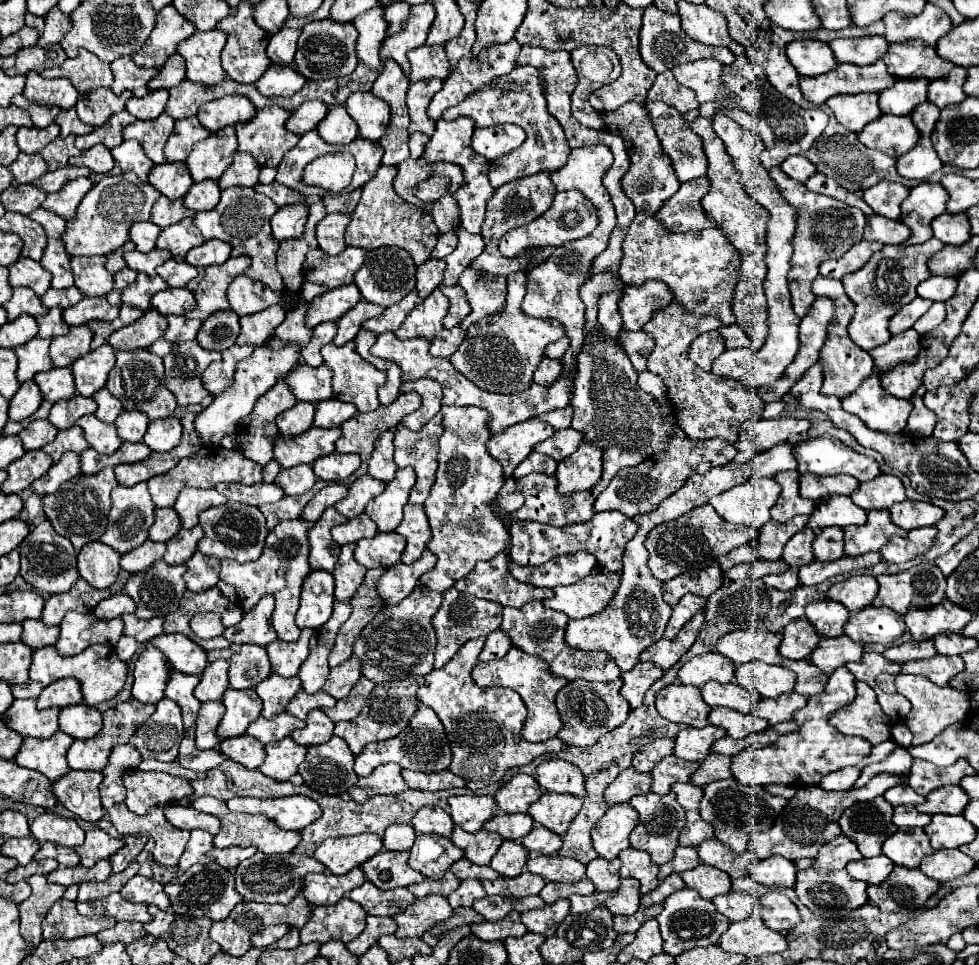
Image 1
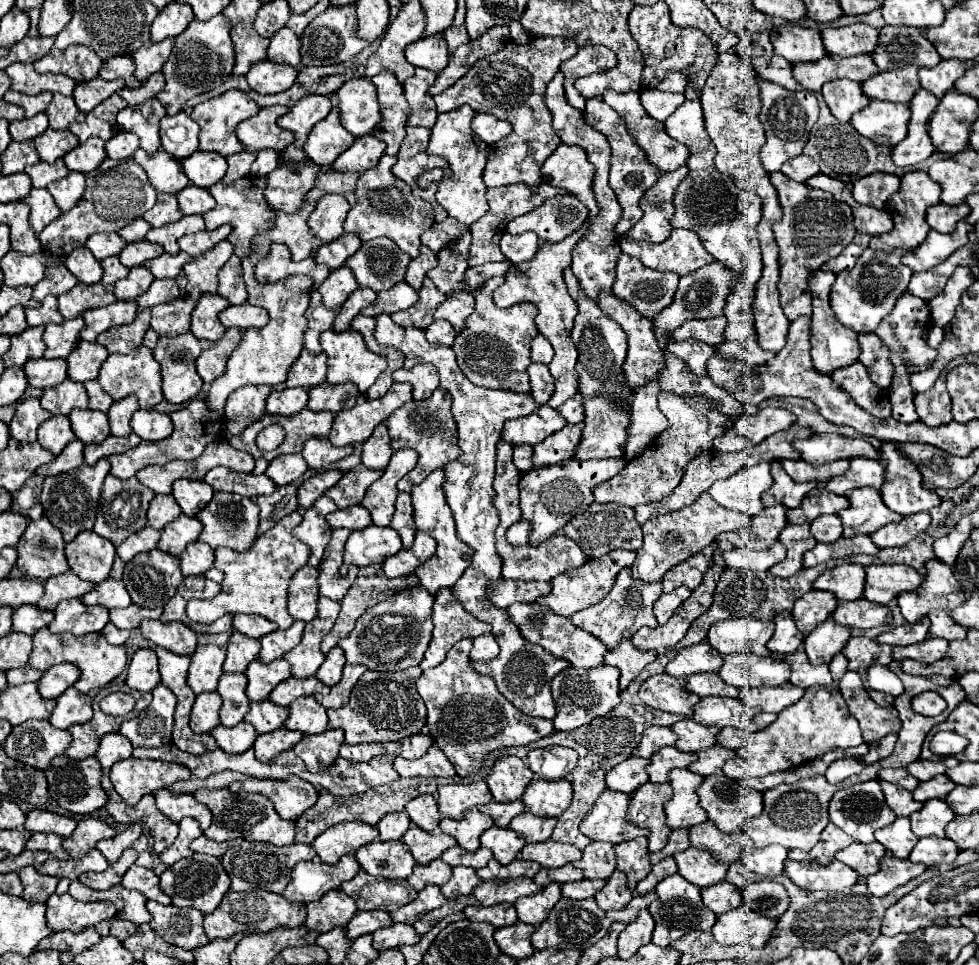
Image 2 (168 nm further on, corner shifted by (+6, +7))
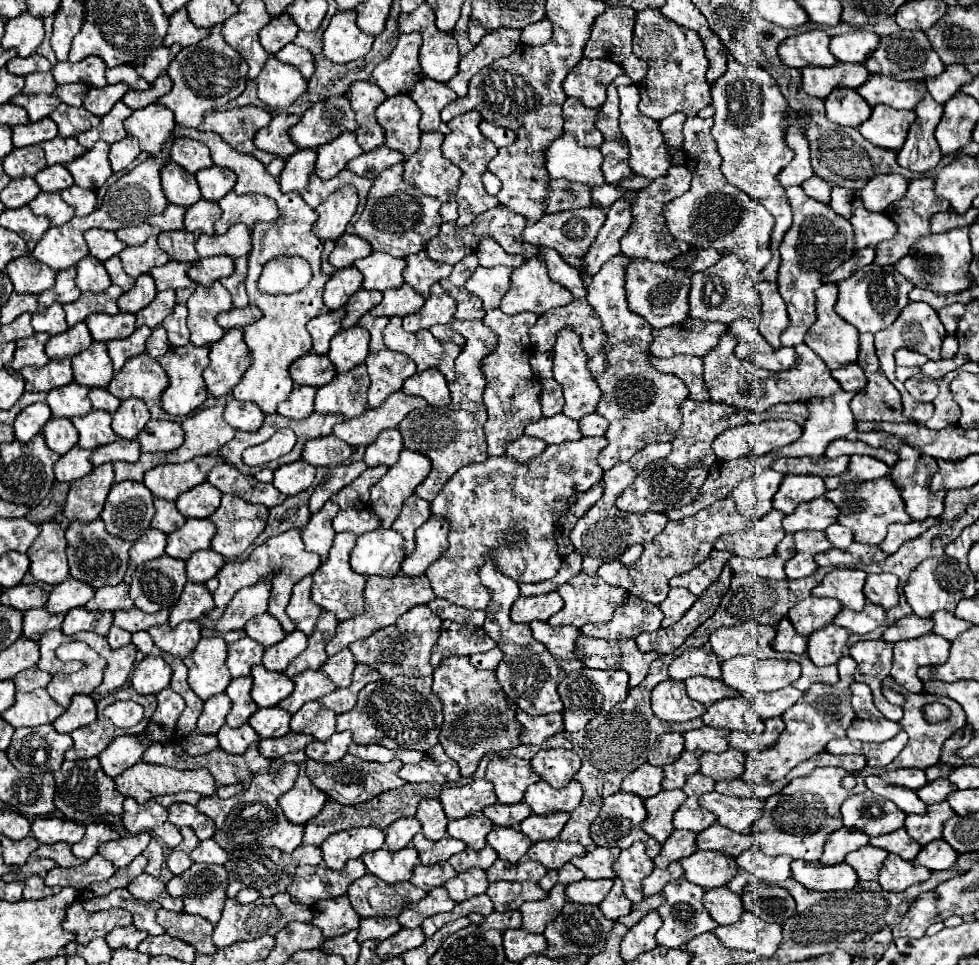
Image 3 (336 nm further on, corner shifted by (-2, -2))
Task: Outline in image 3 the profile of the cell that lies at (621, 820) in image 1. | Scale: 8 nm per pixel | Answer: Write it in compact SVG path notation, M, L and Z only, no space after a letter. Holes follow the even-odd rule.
M618 791L602 803L598 817L590 825L590 835L598 847L618 847L626 849L634 841L648 841L642 831L642 821L646 817L644 803L638 795Z

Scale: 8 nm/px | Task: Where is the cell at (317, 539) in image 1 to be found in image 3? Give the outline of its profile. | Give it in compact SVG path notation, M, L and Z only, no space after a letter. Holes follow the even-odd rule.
M328 501L318 513L314 513L308 521L308 525L302 529L302 541L308 551L314 551L320 555L320 561L328 559L328 551L332 547L336 531L332 529L332 519L340 511L340 507L334 501Z

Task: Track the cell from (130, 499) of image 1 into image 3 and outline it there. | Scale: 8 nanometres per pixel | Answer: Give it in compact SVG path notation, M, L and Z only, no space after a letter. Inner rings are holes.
M136 481L114 483L100 513L106 531L126 541L136 541L150 527L152 515L152 493Z

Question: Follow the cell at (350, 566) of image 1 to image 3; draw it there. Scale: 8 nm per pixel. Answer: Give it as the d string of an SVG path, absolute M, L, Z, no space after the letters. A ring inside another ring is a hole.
M336 533L336 539L334 539L334 545L330 549L328 561L324 561L316 569L316 573L312 575L314 577L314 585L312 585L314 603L318 603L326 611L332 611L338 621L346 621L354 615L364 613L364 609L366 609L366 603L364 603L364 597L362 597L366 579L360 577L358 573L354 573L350 569L350 563L348 563L348 557L350 557L350 551L354 549L354 543L356 543L354 533Z

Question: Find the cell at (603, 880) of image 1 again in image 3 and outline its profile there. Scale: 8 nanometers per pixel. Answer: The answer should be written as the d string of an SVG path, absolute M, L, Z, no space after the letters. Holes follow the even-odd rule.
M594 849L590 853L586 853L584 857L574 857L570 863L576 865L578 869L584 871L584 875L588 879L614 879L614 871L612 871L612 863L618 855L614 853L614 849Z

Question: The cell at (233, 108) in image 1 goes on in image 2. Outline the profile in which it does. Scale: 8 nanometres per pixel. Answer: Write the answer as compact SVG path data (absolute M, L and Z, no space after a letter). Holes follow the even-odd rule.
M228 90L212 100L196 104L192 110L192 118L200 124L200 150L214 150L214 152L220 152L222 156L230 156L234 152L240 152L244 146L234 136L234 128L242 120L256 116L258 110L260 110L258 104L242 90Z

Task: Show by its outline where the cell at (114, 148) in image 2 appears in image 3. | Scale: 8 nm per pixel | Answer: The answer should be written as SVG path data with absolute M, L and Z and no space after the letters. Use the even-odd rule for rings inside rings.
M124 137L122 141L112 143L110 145L110 163L112 163L112 169L114 171L126 169L138 157L138 153L140 153L138 141L132 139L132 137Z

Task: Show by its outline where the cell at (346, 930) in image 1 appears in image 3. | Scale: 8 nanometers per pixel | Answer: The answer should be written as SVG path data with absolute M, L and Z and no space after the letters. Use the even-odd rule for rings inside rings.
M348 895L316 901L312 909L312 925L316 925L324 937L338 937L352 929L358 929L360 915L352 909Z

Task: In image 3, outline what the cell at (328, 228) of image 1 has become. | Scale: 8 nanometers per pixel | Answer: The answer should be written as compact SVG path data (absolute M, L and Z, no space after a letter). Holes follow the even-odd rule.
M342 187L332 193L324 203L316 207L318 221L314 223L314 235L318 239L336 241L348 227L358 207L358 193L354 187Z

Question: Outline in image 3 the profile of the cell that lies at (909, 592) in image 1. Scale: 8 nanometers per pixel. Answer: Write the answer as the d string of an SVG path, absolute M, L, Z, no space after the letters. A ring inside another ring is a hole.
M892 573L868 575L864 585L864 595L870 603L876 603L884 609L898 605L898 577Z

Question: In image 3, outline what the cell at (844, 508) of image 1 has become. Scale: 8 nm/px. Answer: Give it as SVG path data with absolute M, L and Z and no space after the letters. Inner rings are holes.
M816 497L808 503L802 503L794 513L786 515L782 527L786 533L796 533L804 529L824 531L828 525L836 523L836 517L838 517L836 505L826 497Z

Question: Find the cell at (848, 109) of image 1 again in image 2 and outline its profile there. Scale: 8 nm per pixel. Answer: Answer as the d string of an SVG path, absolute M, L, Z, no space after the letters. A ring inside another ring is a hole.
M832 80L824 84L822 96L830 108L830 112L840 122L850 122L854 112L860 112L870 104L870 98L864 96L864 90L858 82L852 80Z

